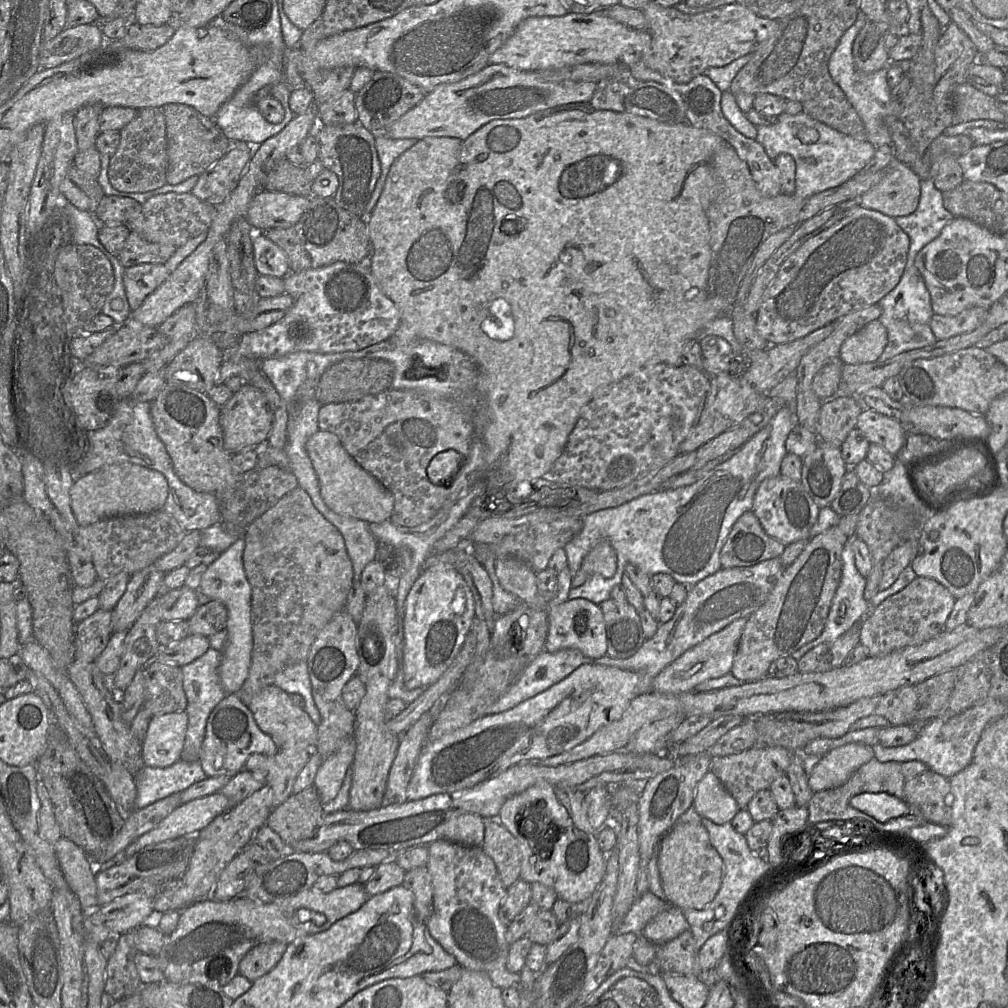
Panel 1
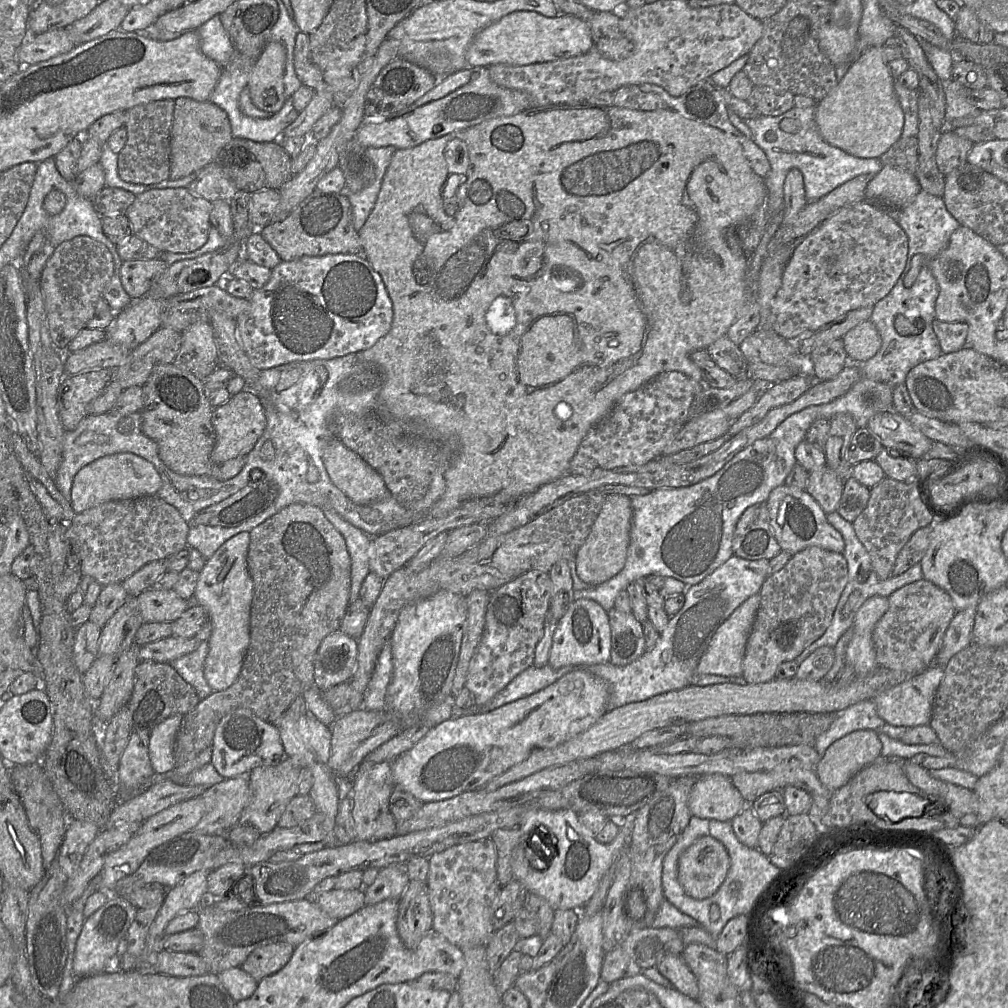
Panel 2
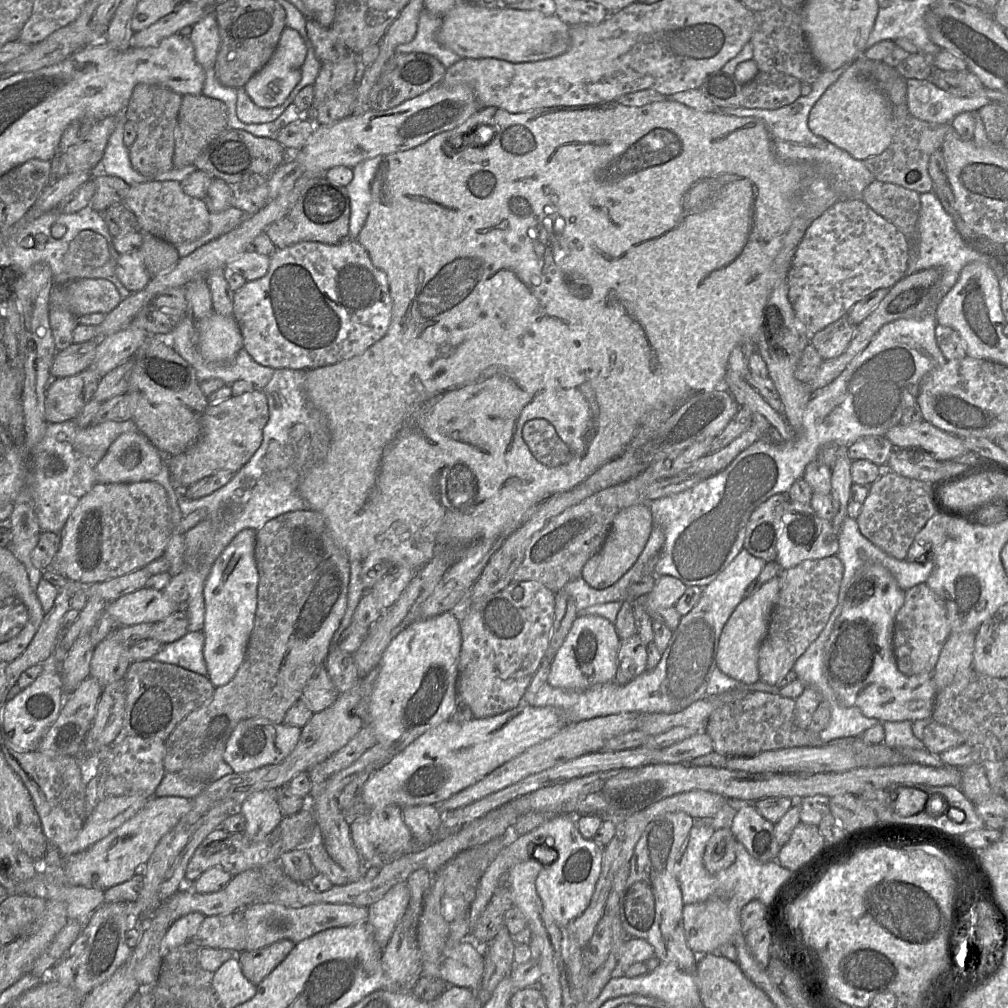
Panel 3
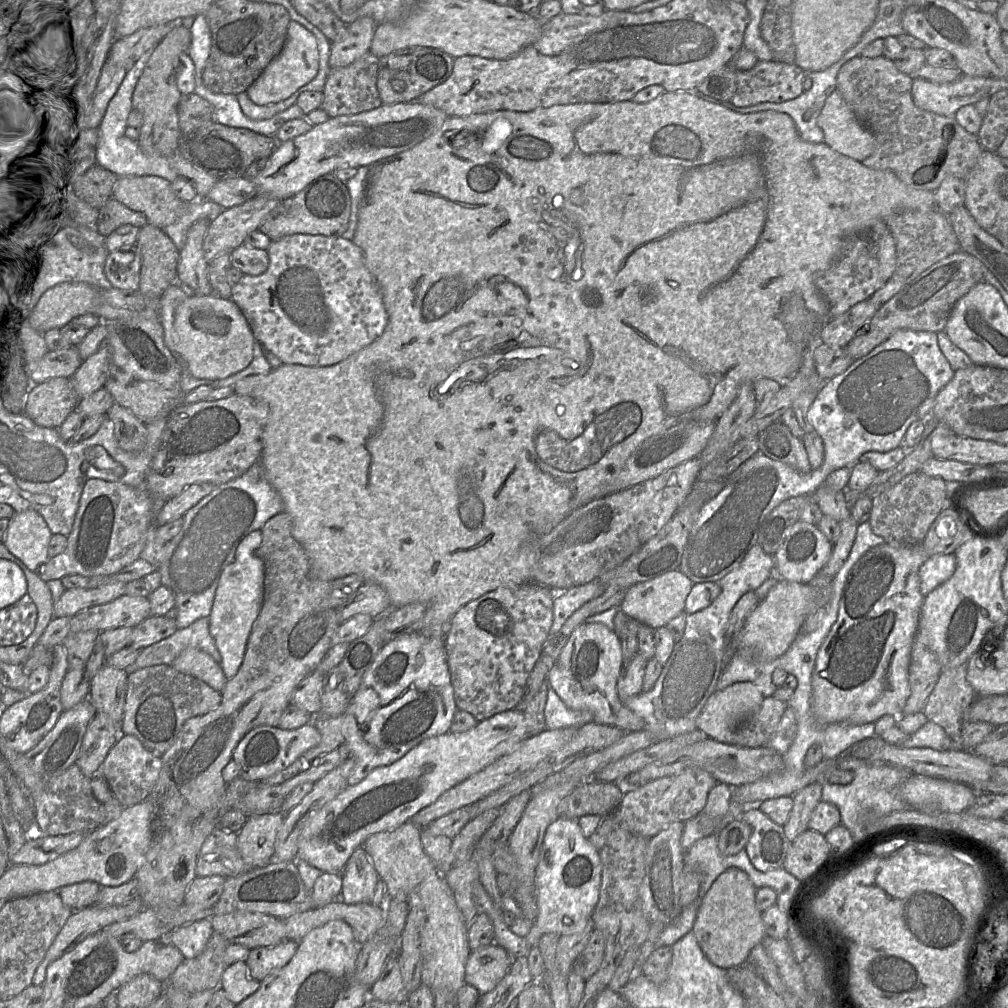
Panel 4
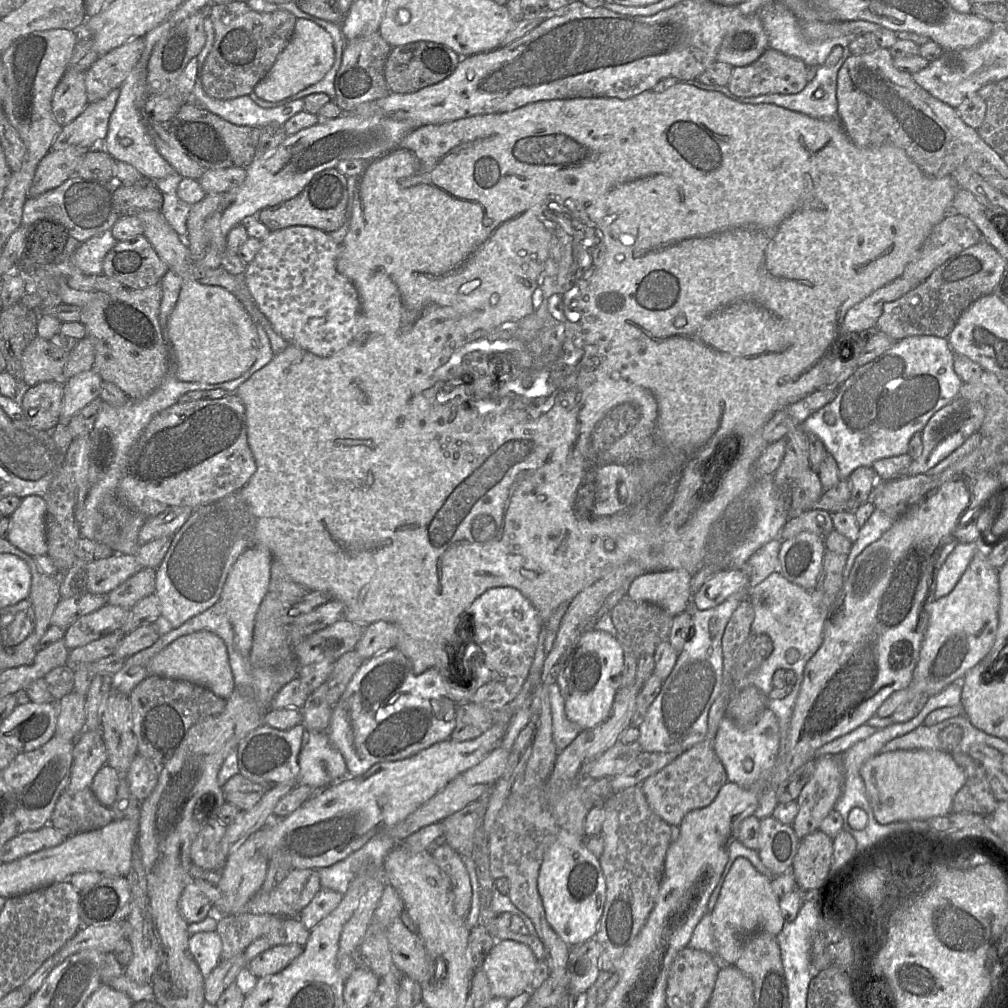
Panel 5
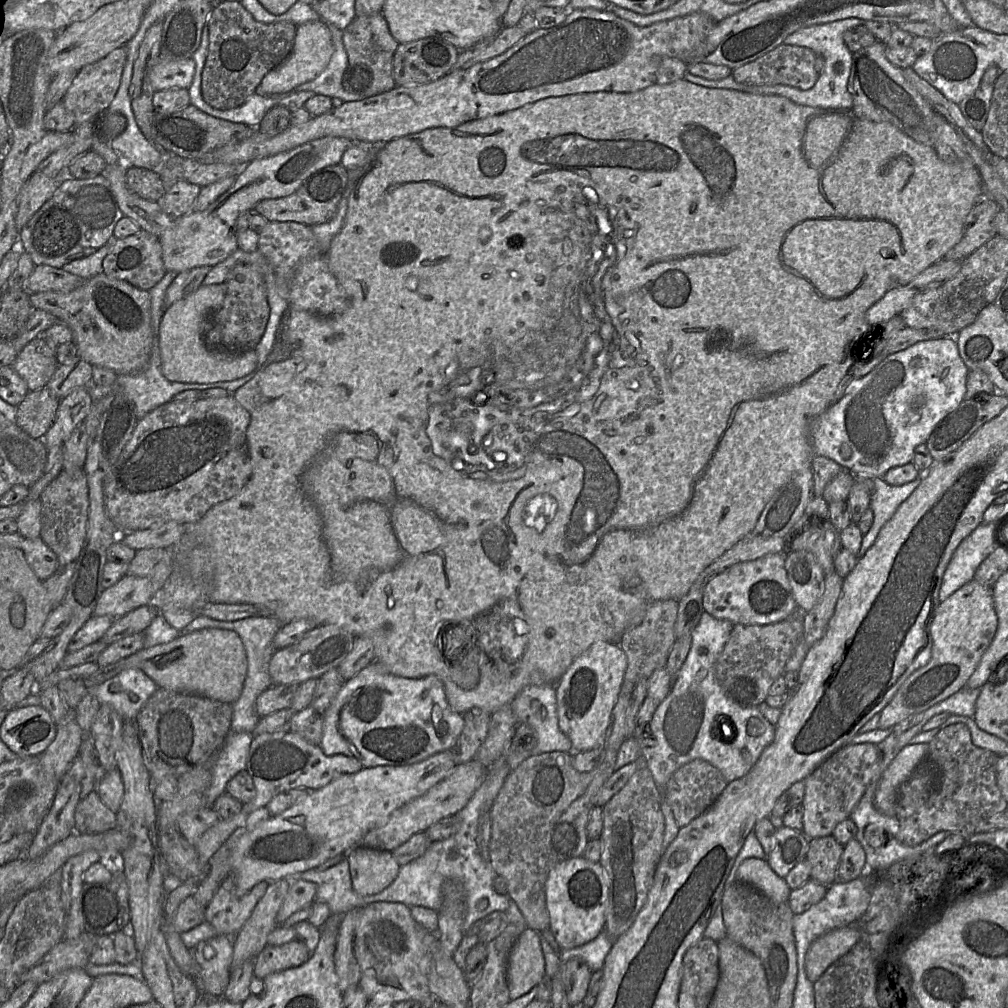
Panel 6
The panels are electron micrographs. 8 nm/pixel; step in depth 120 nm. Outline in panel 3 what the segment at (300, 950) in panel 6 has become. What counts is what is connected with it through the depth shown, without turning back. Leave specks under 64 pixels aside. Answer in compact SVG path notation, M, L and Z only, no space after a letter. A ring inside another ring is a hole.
M284 939L266 947L237 954L243 974L258 985L294 948L295 943Z

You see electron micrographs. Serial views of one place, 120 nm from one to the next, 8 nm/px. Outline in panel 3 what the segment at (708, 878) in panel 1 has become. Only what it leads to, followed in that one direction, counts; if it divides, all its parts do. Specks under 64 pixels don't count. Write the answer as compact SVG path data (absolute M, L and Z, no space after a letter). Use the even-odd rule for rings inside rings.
M731 828L716 830L708 841L703 855L703 864L712 874L731 866L736 858L737 839Z

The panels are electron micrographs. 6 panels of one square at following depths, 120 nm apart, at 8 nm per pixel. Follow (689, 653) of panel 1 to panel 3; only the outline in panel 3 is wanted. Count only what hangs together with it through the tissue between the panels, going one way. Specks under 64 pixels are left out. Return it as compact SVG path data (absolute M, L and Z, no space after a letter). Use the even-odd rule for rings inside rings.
M772 578L752 595L743 598L727 620L719 638L716 654L717 668L724 674L746 684L753 684L760 680L758 652L762 641L766 637L771 613L778 599L779 589L779 578Z

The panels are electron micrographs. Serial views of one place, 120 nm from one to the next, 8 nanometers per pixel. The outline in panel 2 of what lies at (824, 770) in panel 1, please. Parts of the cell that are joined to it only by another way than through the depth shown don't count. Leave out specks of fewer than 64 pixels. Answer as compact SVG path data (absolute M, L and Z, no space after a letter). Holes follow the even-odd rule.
M872 729L847 734L831 744L815 767L820 782L835 791L881 754L882 743L878 732Z

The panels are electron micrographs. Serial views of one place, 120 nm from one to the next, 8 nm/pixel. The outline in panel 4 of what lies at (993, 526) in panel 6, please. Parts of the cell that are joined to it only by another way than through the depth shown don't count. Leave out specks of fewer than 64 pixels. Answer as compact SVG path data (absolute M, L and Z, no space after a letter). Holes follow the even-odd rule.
M954 553L938 554L929 557L919 569L920 591L926 596L932 590L946 582L955 572Z

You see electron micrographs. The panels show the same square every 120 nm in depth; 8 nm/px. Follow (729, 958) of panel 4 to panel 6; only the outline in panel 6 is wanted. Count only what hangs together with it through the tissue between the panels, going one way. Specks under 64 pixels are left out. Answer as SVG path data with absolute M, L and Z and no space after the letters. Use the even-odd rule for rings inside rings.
M746 858L737 870L736 879L753 885L775 903L788 902L791 889L788 887L785 879L772 870L766 859Z

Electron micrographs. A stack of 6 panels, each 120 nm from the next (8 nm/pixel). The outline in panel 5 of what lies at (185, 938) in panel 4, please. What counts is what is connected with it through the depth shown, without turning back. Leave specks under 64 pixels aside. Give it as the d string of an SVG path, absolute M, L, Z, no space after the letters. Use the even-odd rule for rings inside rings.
M216 931L189 936L189 951L202 975L207 977L221 962L222 941Z

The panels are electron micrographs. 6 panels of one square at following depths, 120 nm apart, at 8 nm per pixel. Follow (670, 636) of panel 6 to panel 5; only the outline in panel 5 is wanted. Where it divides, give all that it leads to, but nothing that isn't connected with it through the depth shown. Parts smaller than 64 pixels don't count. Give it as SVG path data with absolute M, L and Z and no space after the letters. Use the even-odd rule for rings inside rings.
M625 595L611 609L610 614L616 629L616 638L623 651L634 655L637 659L642 654L654 655L656 647L661 642L669 641L674 616L656 604L634 601Z

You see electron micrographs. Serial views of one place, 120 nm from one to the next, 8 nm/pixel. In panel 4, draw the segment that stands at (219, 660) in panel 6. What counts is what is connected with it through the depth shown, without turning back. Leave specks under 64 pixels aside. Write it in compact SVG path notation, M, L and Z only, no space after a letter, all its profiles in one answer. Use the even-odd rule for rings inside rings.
M197 648L185 649L171 665L177 671L203 681L219 693L227 683L221 665L211 655Z

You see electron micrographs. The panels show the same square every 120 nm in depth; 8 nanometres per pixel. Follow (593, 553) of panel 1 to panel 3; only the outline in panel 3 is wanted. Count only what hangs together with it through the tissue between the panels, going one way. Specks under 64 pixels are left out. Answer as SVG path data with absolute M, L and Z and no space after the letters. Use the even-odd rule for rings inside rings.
M632 505L619 511L601 547L584 564L581 576L593 588L603 589L615 583L636 562L653 529L653 519L647 505Z

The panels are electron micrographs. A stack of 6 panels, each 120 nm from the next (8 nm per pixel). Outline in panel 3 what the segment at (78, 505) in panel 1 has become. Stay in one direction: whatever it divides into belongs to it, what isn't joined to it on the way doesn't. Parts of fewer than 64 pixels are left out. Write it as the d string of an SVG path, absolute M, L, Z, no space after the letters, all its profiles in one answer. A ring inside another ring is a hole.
M141 432L123 433L95 467L97 484L152 481L162 470L160 451Z

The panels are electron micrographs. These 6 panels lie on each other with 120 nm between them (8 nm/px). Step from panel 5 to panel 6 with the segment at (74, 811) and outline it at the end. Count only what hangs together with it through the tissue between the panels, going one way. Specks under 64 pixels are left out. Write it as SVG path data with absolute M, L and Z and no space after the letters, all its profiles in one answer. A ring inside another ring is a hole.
M94 790L77 805L74 818L74 831L78 834L103 833L117 827L116 813L101 801Z

